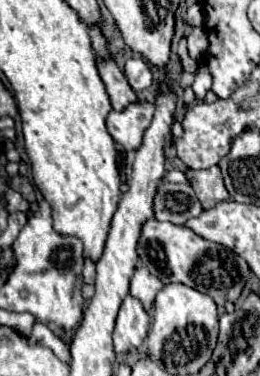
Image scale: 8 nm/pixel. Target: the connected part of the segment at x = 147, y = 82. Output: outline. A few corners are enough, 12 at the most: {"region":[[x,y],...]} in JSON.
{"region":[[128,59],[124,75],[136,93],[152,85],[144,59]]}

